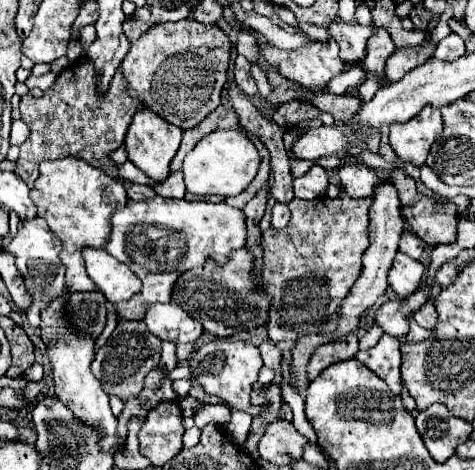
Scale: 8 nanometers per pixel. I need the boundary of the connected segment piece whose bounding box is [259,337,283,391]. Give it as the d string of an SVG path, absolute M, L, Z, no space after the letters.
M269 337L259 345L259 351L261 351L261 357L263 357L265 367L269 367L269 369L275 371L273 383L269 383L267 387L263 387L261 391L267 391L271 385L281 387L283 385L283 375L281 375L281 361L283 361L283 357L281 357L281 351L275 347L275 343Z

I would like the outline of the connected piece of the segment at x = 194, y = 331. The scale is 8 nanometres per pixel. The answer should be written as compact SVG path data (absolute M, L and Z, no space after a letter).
M173 303L151 305L143 321L147 329L163 341L195 343L203 333L203 325Z

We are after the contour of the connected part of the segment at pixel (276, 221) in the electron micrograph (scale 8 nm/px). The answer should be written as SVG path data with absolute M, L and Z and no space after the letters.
M275 203L273 205L271 225L277 227L277 229L281 229L281 227L287 225L287 221L289 221L289 207L287 207L287 203Z

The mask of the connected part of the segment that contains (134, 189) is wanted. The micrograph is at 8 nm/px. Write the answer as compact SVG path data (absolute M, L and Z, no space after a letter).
M131 181L125 183L125 189L129 193L129 199L133 199L133 201L143 201L143 199L149 199L149 197L157 195L151 187L147 187L147 185L135 185Z

